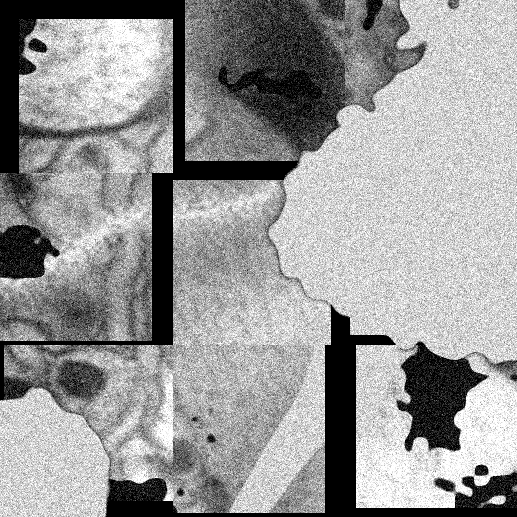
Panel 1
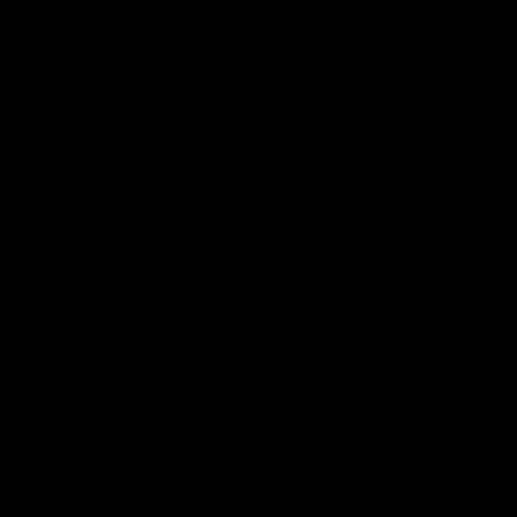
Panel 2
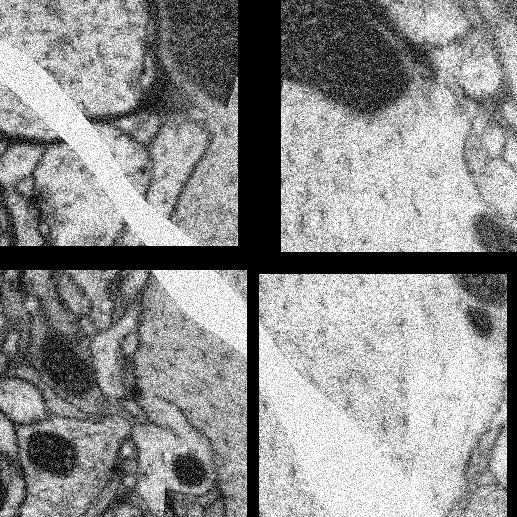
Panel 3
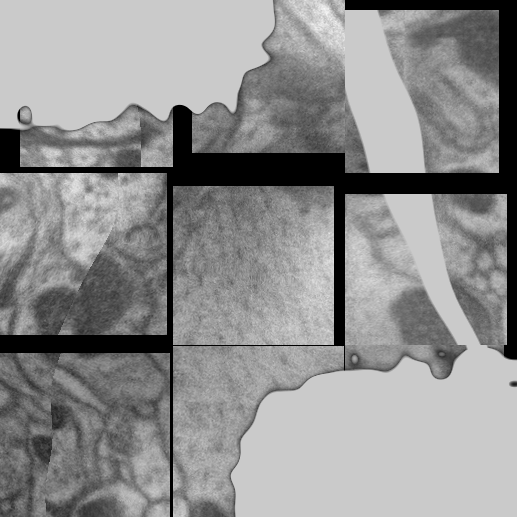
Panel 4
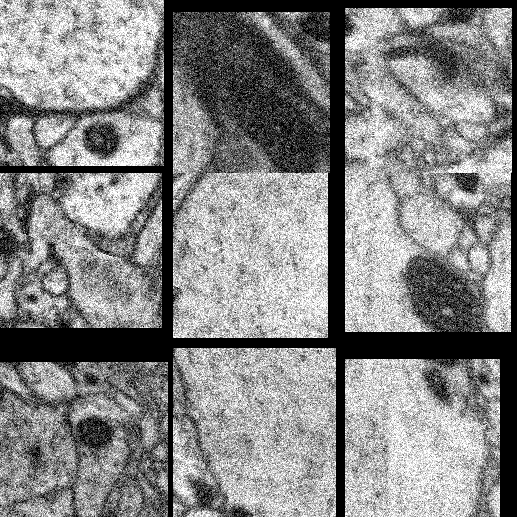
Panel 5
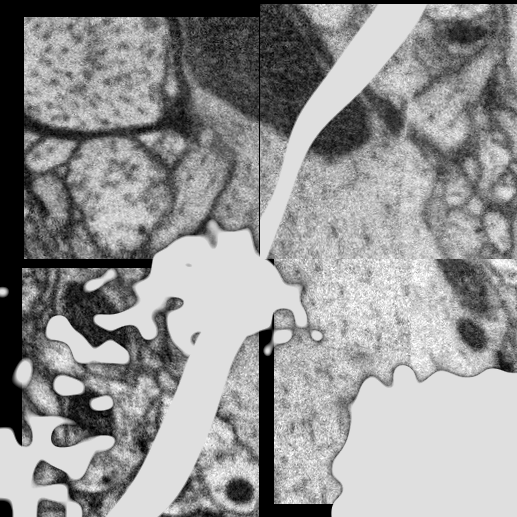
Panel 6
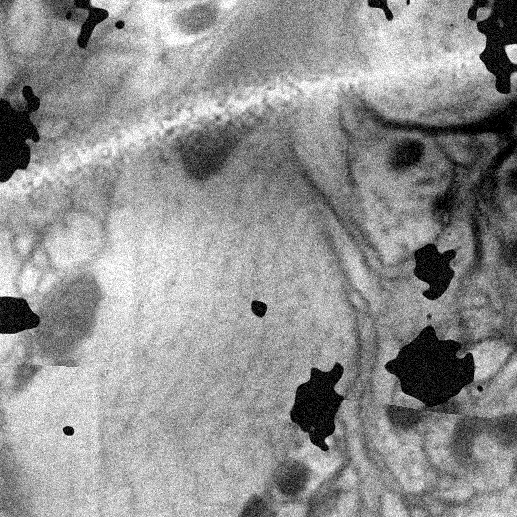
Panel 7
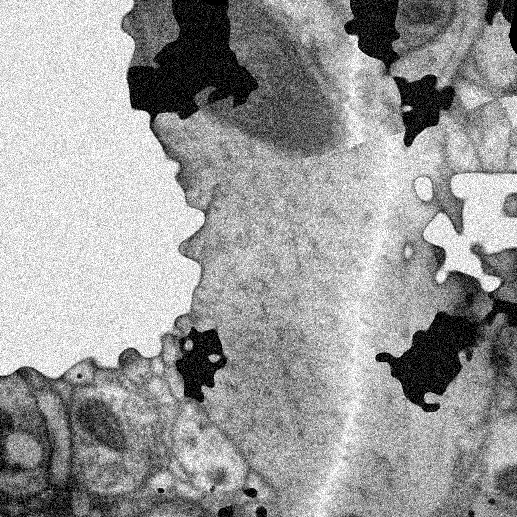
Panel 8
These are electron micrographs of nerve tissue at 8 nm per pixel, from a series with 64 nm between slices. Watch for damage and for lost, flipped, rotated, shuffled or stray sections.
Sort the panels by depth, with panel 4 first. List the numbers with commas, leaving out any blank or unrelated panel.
4, 5, 7, 1, 3, 6, 8

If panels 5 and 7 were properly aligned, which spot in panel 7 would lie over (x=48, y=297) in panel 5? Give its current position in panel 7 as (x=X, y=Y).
(x=480, y=312)

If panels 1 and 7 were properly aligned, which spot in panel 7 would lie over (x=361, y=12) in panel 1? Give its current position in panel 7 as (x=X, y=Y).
(x=144, y=17)

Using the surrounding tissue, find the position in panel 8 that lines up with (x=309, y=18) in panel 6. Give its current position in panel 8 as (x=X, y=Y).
(x=308, y=42)

